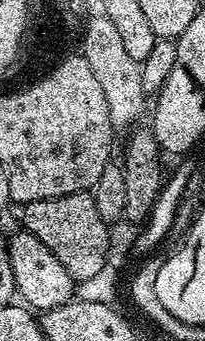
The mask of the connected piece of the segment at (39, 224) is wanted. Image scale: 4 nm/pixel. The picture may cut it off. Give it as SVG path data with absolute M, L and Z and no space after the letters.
M89 192L36 200L24 205L20 212L20 227L35 234L35 238L39 238L39 242L43 242L43 246L47 246L47 250L51 250L51 254L55 254L59 262L63 262L63 270L67 270L67 274L71 274L74 281L95 278L99 270L106 268L111 228L99 214L97 204Z

